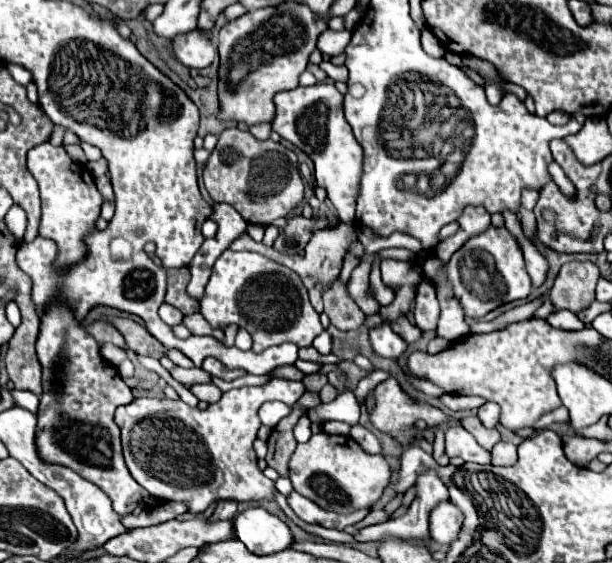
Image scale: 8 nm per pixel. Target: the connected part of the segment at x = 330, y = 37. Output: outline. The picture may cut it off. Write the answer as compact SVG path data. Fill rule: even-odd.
M324 31L320 37L318 37L318 49L324 53L324 55L340 55L344 53L346 45L350 43L350 33L346 31Z

